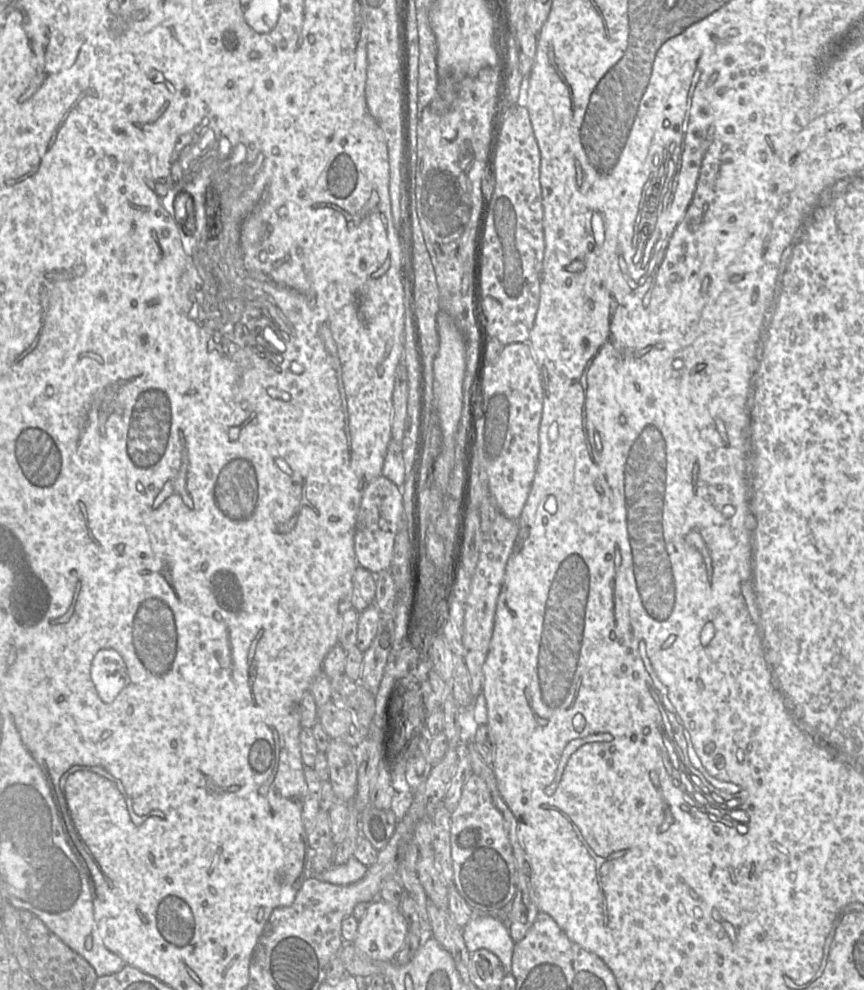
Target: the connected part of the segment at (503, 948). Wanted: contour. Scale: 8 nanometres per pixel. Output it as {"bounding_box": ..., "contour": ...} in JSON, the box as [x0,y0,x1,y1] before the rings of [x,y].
{"bounding_box":[463,916,515,973],"contour":[[[484,916],[471,919],[463,927],[463,938],[470,953],[487,949],[498,957],[503,972],[511,973],[515,942],[499,918]]]}

